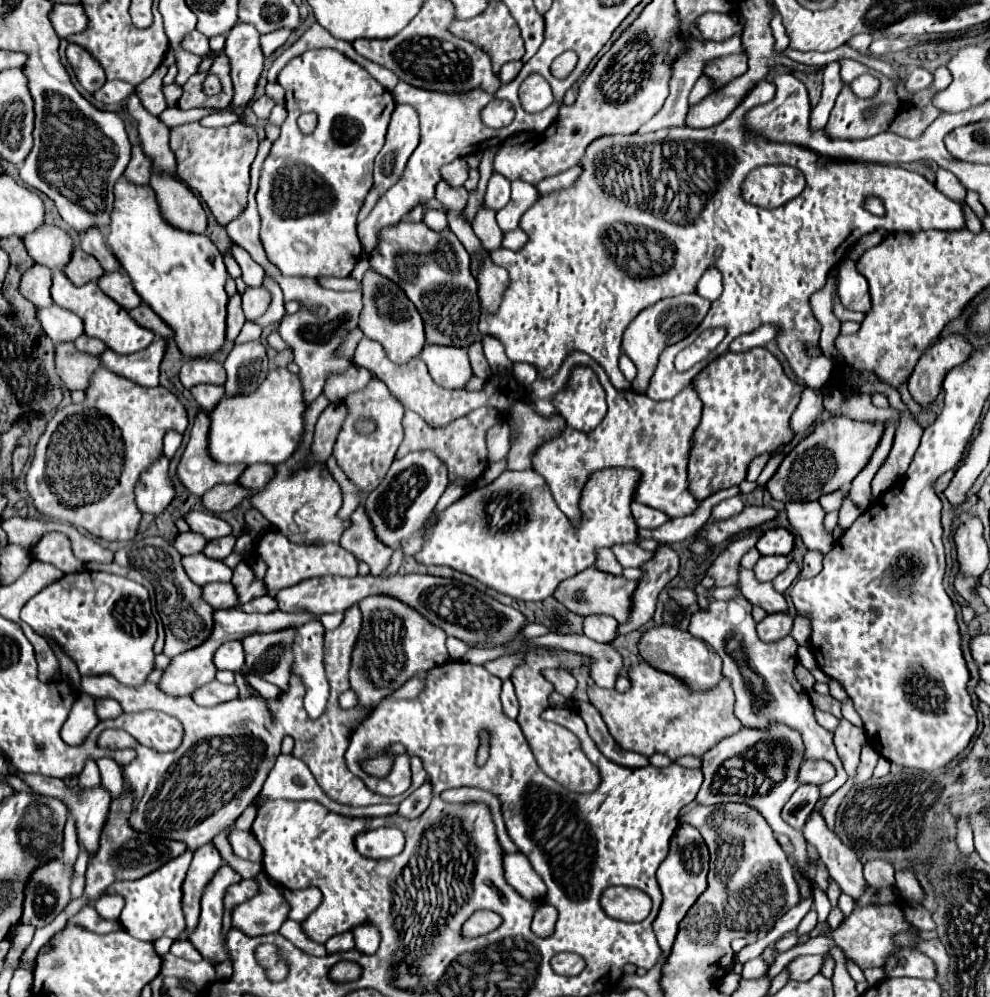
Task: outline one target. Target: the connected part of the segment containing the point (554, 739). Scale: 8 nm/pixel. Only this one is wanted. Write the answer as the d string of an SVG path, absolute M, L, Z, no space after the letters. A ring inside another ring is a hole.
M522 649L520 653L526 655L526 663L520 665L512 673L512 683L514 683L514 689L516 689L518 701L520 701L518 723L520 723L524 735L526 735L526 739L528 739L528 743L530 743L534 755L536 755L536 761L538 761L540 769L572 793L592 793L600 785L600 773L598 773L596 765L592 765L590 759L580 749L578 737L556 723L546 723L540 717L540 713L548 707L550 693L554 691L552 683L548 683L542 677L542 669L548 669L548 667L574 669L574 667L580 667L582 663L590 663L590 659L584 657L584 655L578 655L578 653L554 651L554 649Z

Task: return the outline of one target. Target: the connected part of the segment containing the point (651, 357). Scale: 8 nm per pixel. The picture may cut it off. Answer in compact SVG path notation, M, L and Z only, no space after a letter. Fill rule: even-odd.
M698 293L692 295L678 295L678 297L670 297L670 299L662 299L656 305L644 309L624 331L624 341L622 341L622 349L624 353L634 361L638 375L632 381L632 389L636 393L646 393L648 385L650 385L650 377L654 375L654 369L658 365L658 357L664 351L664 347L674 345L678 341L682 341L684 337L688 337L704 319L704 315L710 309L710 301L702 299Z

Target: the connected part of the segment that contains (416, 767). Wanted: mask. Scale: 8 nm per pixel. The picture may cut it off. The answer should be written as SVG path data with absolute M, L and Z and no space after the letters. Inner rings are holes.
M412 756L412 785L410 785L410 789L414 791L414 789L418 789L424 781L426 781L426 771L424 771L424 767L422 767L422 761L420 761L420 757Z

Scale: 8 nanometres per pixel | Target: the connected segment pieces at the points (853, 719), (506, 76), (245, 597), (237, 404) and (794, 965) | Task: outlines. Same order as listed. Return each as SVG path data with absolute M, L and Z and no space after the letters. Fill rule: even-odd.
M850 699L842 703L842 715L844 715L844 719L848 719L852 725L862 727L862 719L860 719L860 715L854 711L854 705L852 705Z
M510 61L510 63L506 63L502 67L502 71L500 71L500 81L502 83L510 83L520 73L520 69L522 69L522 61Z
M238 563L234 569L234 577L232 577L232 585L238 591L238 597L242 603L252 601L256 597L262 597L268 593L268 589L264 589L264 579L258 579L254 569L248 563Z
M274 369L264 383L246 397L224 397L212 411L210 453L218 463L270 463L278 465L292 457L304 435L306 401L300 379L288 369Z
M802 955L802 957L796 957L788 965L790 979L808 981L808 979L812 979L812 975L820 973L822 965L824 965L824 955Z

